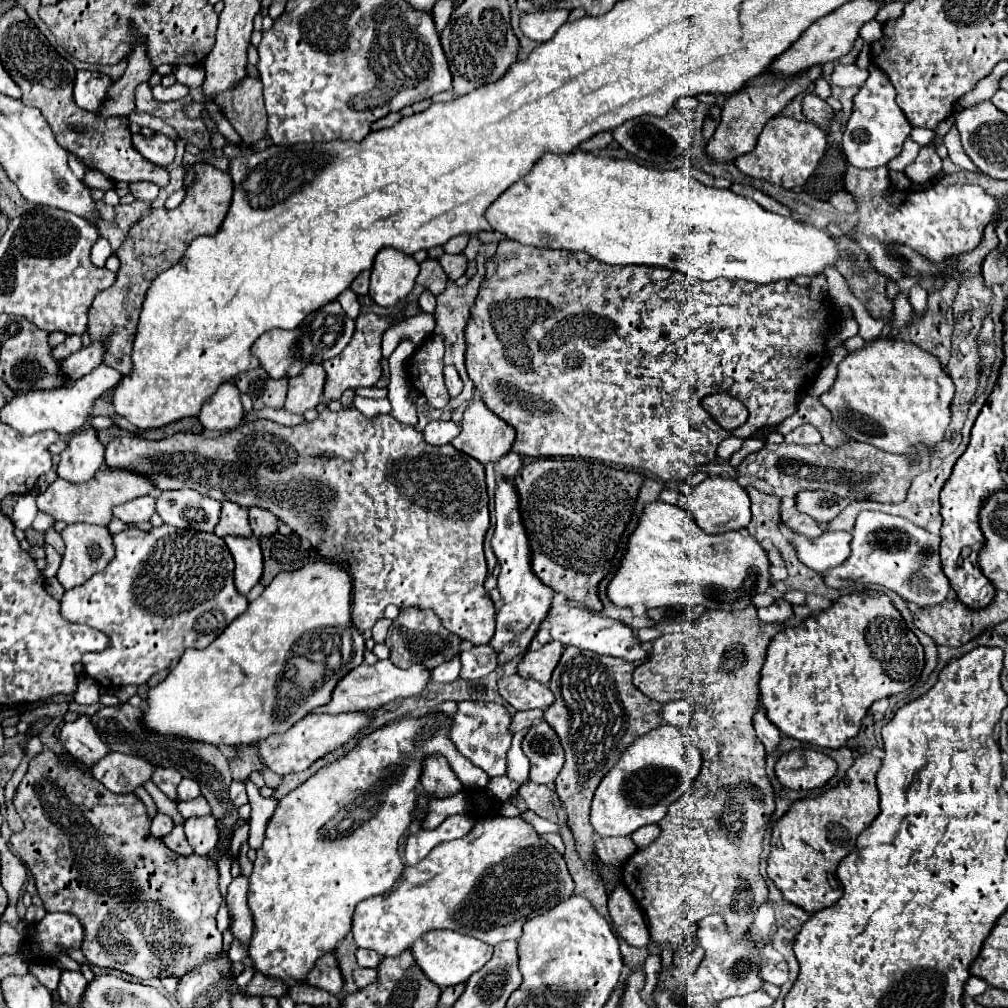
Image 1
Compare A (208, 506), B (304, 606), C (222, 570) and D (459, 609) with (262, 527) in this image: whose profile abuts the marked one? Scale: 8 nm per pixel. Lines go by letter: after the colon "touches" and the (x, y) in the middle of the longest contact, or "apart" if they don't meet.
A: apart
B: apart
C: apart
D: touches (267, 510)

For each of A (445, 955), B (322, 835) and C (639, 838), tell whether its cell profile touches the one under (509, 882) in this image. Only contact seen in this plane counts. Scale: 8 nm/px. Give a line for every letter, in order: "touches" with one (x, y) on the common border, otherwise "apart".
A: touches (454, 931)
B: touches (374, 896)
C: apart

